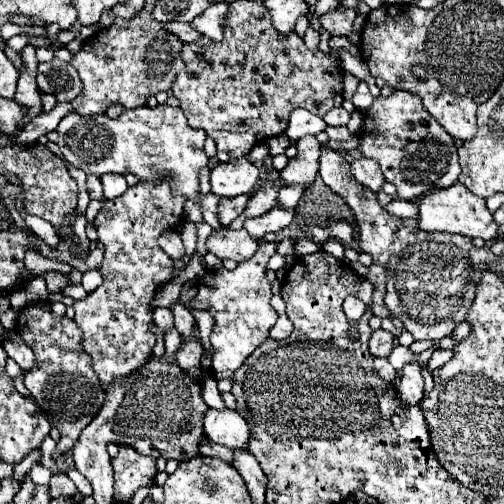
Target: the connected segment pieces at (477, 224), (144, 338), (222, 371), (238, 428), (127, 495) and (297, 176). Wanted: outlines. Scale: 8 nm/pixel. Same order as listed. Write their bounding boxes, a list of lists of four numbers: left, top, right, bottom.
[[418,182,498,240],[74,180,184,384],[196,240,278,378],[204,410,250,450],[112,446,156,502],[280,136,320,186]]

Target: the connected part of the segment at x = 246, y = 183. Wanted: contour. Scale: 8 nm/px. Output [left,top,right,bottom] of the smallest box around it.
[210,158,258,198]

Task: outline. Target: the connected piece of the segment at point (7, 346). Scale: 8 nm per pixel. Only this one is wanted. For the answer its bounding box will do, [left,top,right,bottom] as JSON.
[4,334,36,370]

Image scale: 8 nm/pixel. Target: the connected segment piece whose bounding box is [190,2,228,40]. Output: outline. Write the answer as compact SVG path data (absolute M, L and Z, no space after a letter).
M226 2L214 4L202 16L198 16L196 20L192 20L190 26L196 28L200 34L212 38L212 40L220 40L222 38L222 20L224 20L220 16L224 16L224 12L228 12L228 4Z

